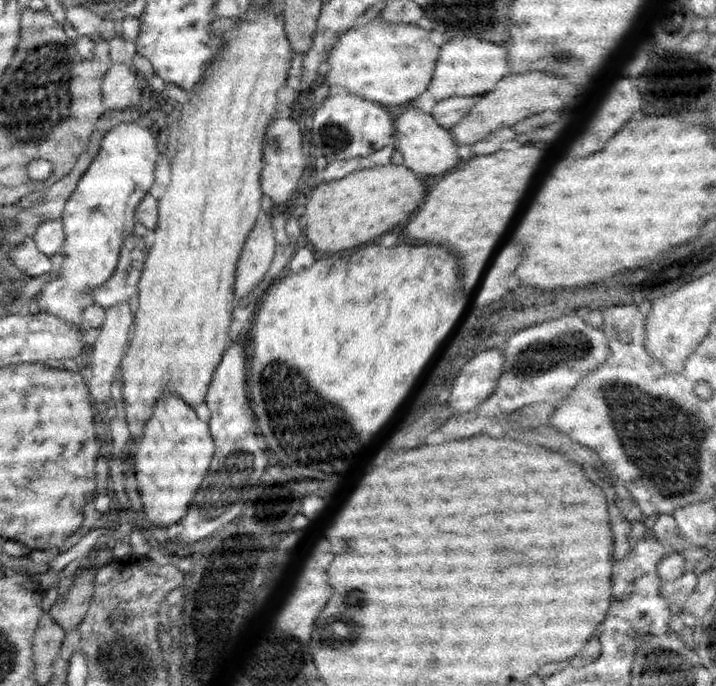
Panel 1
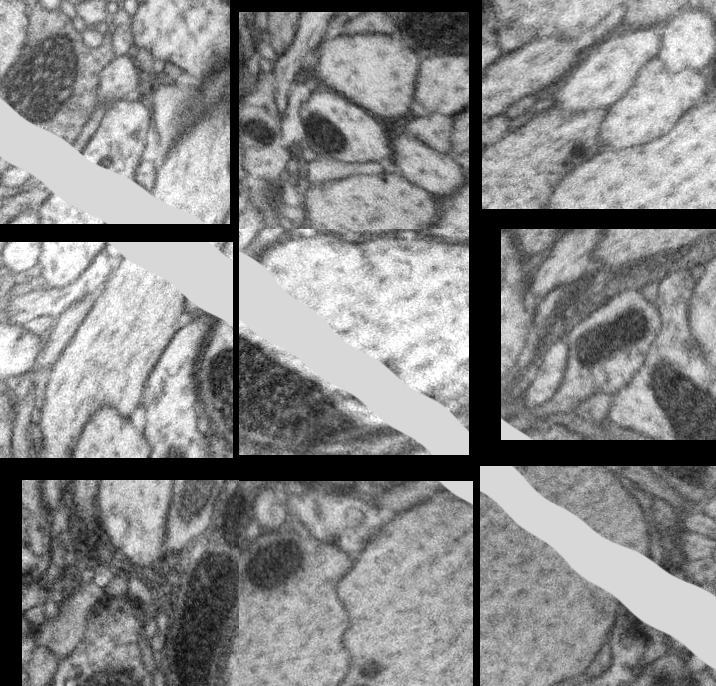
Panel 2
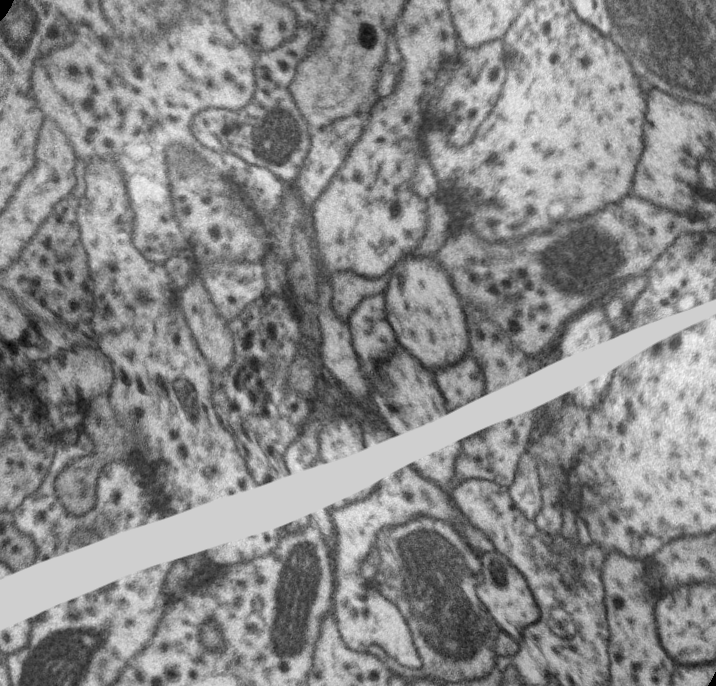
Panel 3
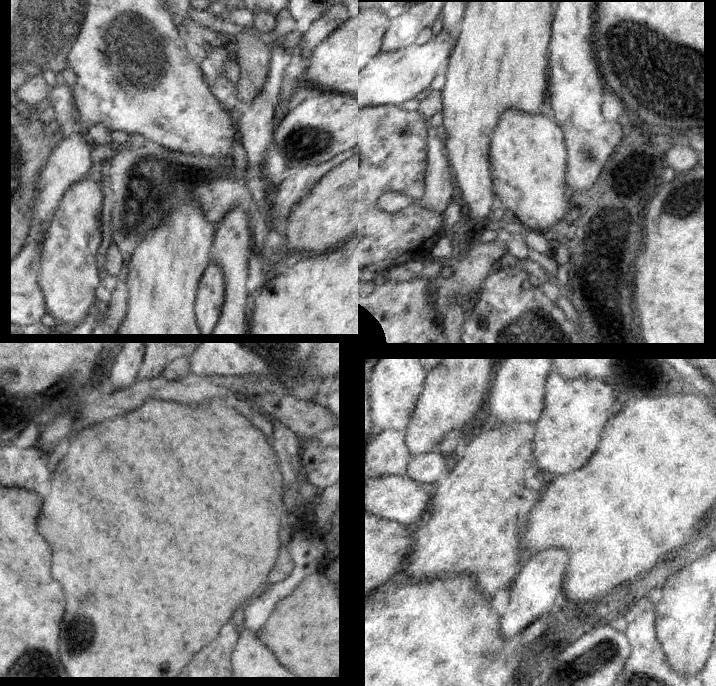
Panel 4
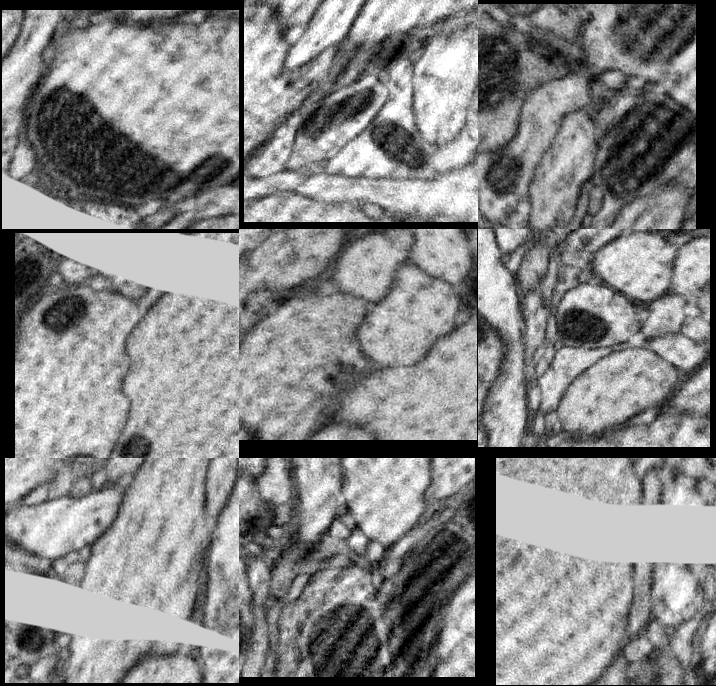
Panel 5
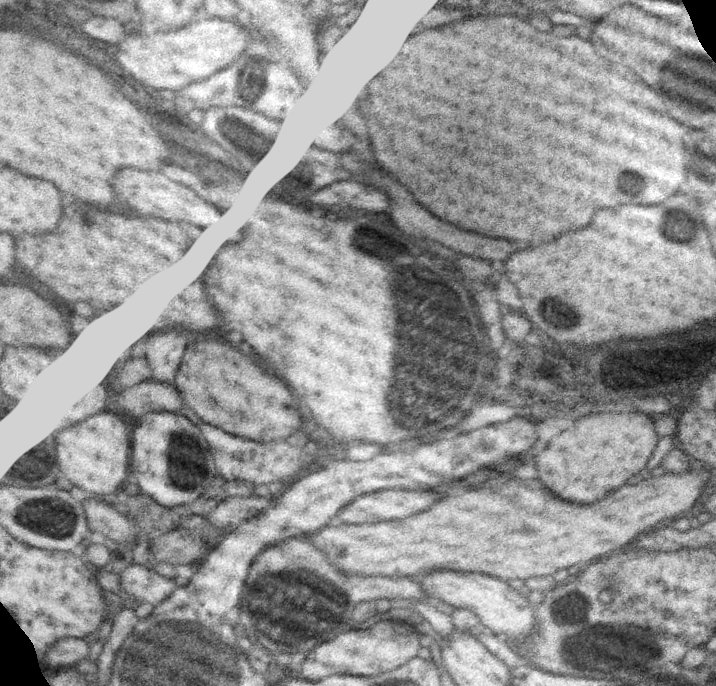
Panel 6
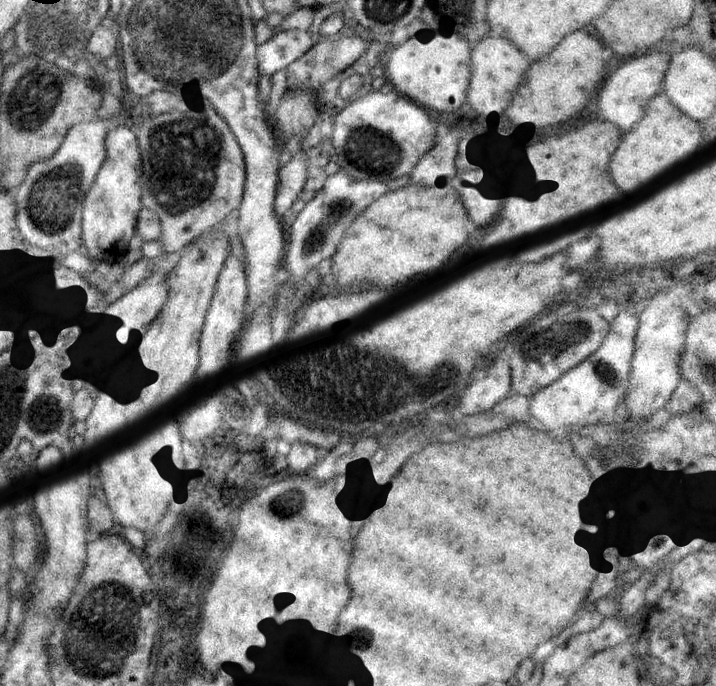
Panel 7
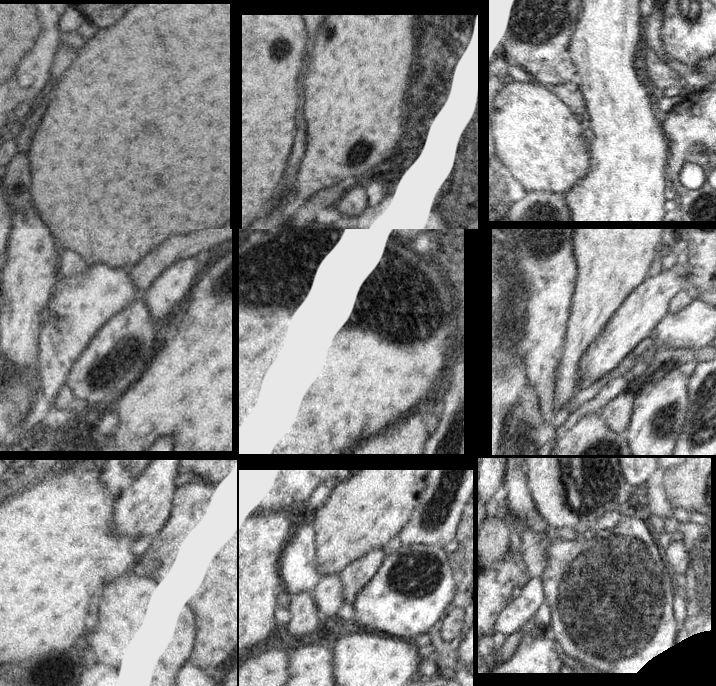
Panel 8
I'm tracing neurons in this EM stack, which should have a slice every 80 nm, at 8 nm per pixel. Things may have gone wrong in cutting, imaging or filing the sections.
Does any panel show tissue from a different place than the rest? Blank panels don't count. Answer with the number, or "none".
3

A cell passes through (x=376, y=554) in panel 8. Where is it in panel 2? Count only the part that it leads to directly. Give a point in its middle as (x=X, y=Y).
(x=433, y=132)

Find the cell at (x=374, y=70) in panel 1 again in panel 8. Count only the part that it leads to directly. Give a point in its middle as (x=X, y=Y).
(x=368, y=670)

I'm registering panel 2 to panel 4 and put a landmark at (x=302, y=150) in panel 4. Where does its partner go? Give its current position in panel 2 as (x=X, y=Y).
(x=328, y=141)

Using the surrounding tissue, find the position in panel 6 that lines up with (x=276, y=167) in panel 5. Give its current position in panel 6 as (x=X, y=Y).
(x=360, y=188)

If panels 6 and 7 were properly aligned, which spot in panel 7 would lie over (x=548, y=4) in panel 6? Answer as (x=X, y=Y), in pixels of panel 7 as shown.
(x=562, y=666)

